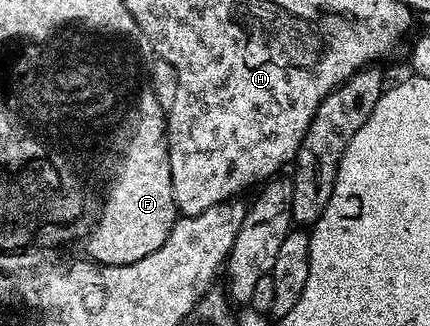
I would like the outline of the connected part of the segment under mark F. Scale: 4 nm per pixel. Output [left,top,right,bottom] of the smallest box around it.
[87,95,177,266]

